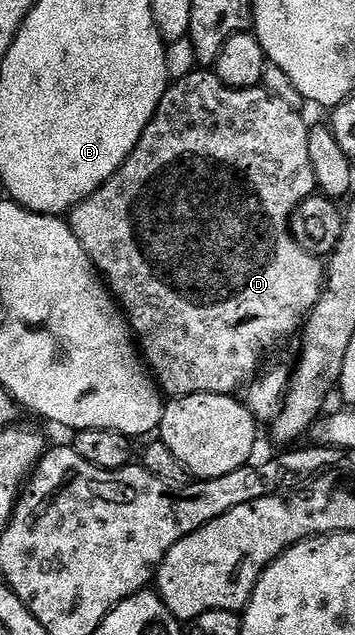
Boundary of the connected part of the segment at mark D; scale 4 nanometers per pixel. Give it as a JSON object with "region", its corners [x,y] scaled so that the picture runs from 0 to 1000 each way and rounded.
{"region":[[[572,107],[521,120],[521,126],[473,134],[431,189],[420,189],[386,233],[375,233],[352,258],[341,258],[332,271],[273,304],[251,307],[194,337],[200,364],[355,494],[406,572],[451,616],[482,627],[535,620],[662,620],[673,613],[704,609],[732,587],[730,575],[752,551],[803,537],[817,526],[845,524],[910,458],[913,414],[851,394],[820,370],[825,334],[893,299],[882,252],[870,252],[870,192],[851,186],[856,181],[845,175],[814,170],[794,151],[772,154],[763,148],[772,146],[741,139],[651,142],[611,118]]]}

